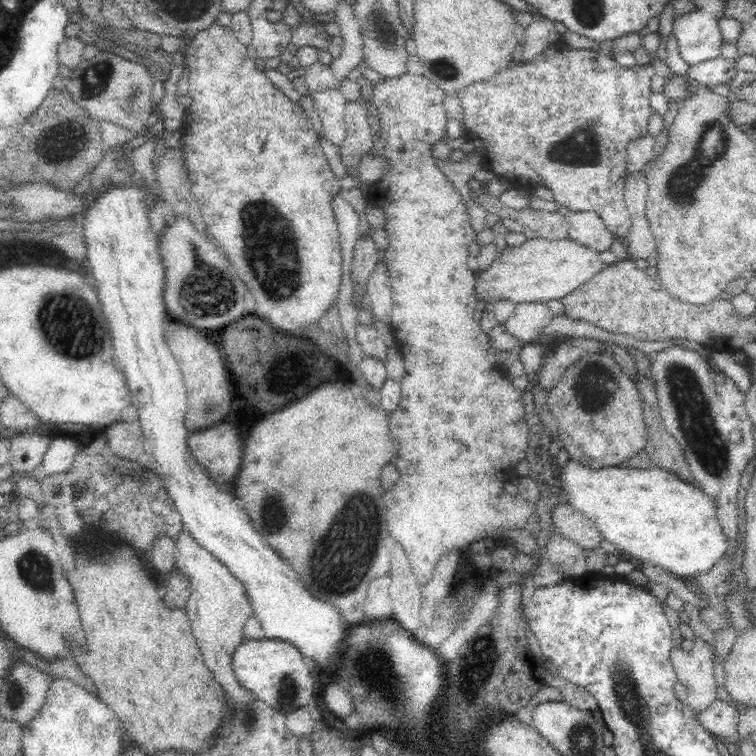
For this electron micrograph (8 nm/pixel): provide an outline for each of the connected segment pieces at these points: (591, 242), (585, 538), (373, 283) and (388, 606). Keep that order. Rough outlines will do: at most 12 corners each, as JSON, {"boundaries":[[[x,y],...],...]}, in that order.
{"boundaries":[[[594,211],[565,217],[569,238],[598,253],[616,239]],[[566,501],[554,508],[556,532],[585,552],[603,542],[596,525]],[[378,262],[367,283],[366,301],[378,321],[391,325],[392,286]],[[392,575],[369,582],[364,603],[368,618],[391,622]]]}

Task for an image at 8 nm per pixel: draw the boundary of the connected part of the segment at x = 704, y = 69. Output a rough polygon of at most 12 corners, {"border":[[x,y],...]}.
{"border":[[722,55],[688,70],[690,80],[707,87],[730,84],[735,62]]}

